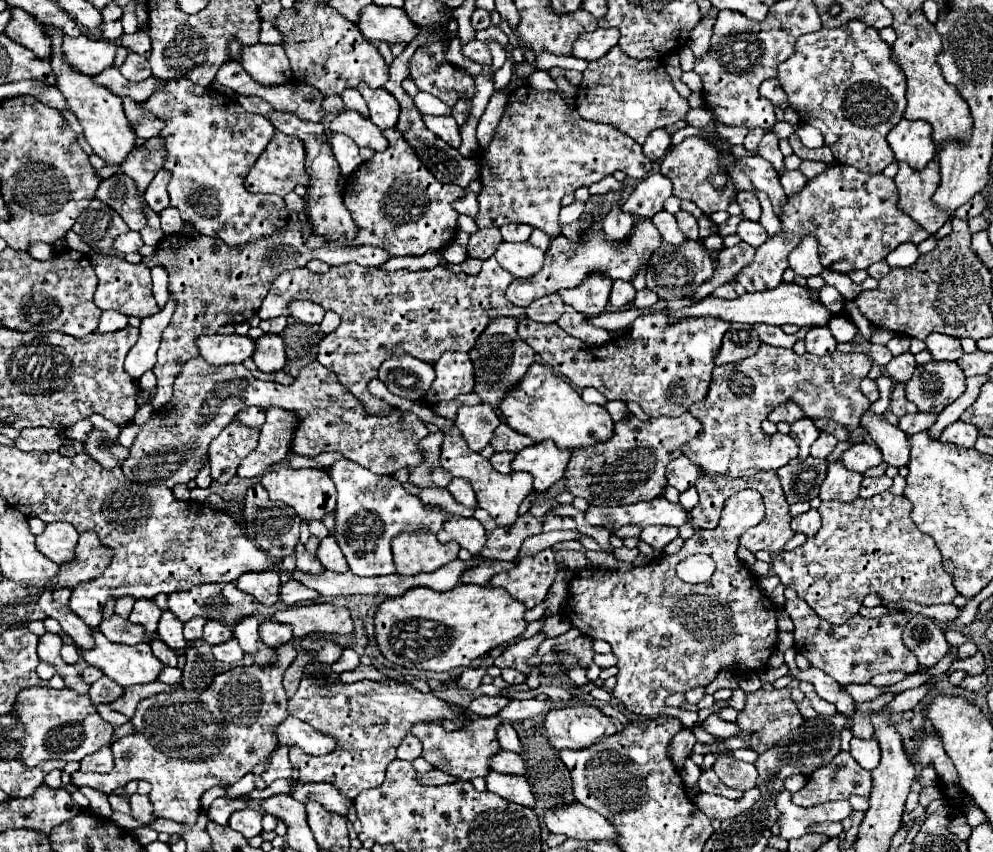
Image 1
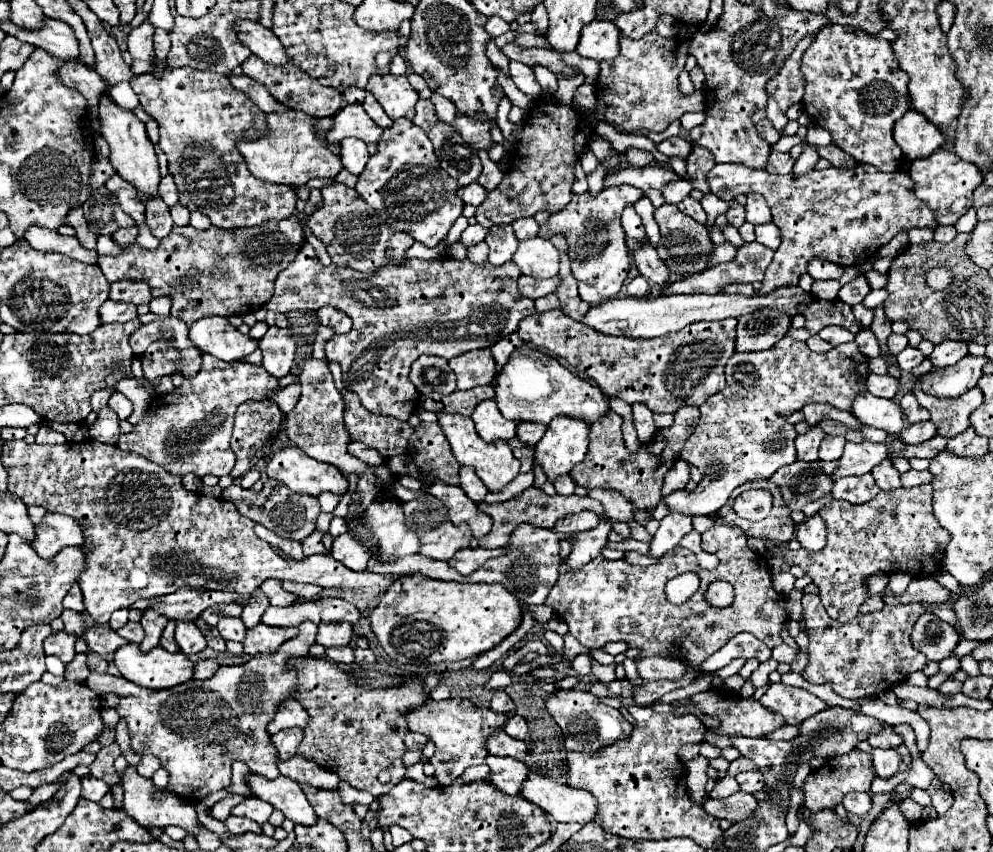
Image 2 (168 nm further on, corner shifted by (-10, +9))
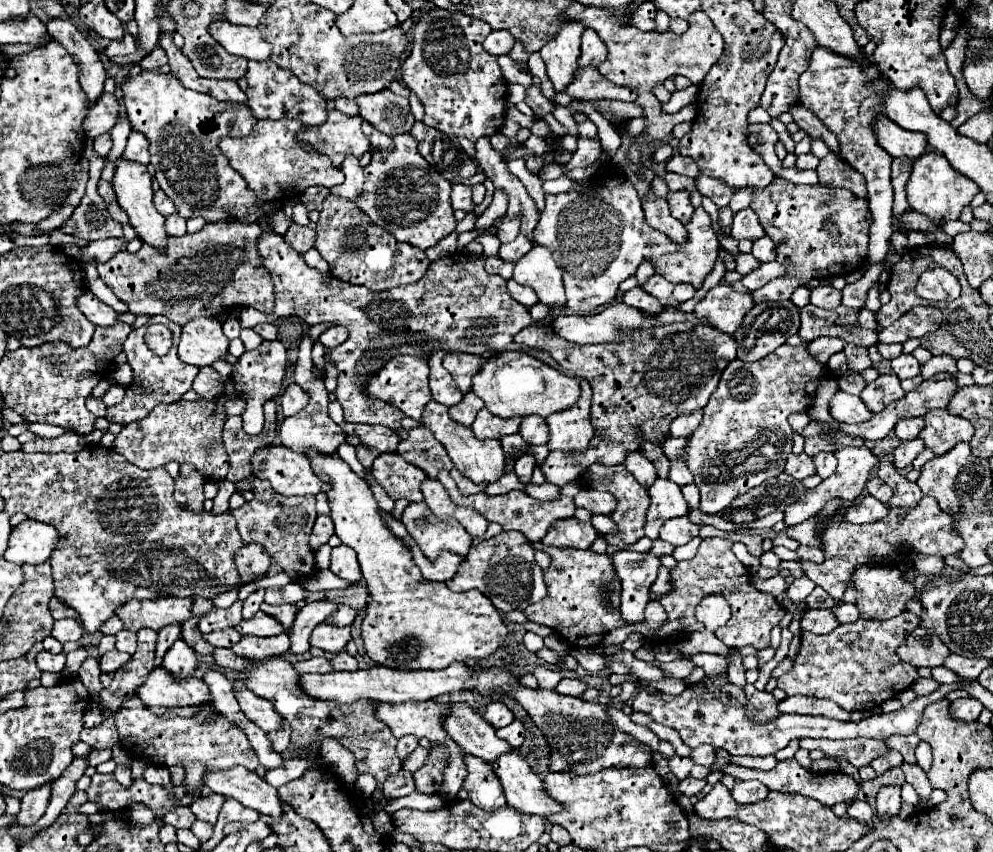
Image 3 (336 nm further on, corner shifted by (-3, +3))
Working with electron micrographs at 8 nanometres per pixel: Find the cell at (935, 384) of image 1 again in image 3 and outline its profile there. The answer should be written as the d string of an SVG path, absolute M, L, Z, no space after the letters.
M932 409L922 419L926 427L920 431L920 439L936 455L946 453L960 441L970 441L974 435L972 423L948 413L948 409Z

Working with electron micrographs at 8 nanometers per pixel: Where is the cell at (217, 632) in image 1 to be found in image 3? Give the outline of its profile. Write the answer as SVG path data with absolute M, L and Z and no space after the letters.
M230 627L230 629L222 629L222 631L212 631L212 633L206 633L204 635L204 639L208 641L208 643L212 643L214 647L232 647L234 643L238 643L240 641L240 633L236 633L236 629L234 627Z

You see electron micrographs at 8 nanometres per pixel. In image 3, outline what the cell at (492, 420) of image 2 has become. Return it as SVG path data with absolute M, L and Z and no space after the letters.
M480 409L472 423L472 431L478 439L502 439L504 435L518 433L520 417L514 419L500 419L492 415L488 409Z

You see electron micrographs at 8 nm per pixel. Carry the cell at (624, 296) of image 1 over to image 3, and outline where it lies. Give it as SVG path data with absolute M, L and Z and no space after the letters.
M634 287L634 289L626 291L624 297L622 297L622 301L624 301L628 307L640 309L640 311L644 311L644 313L648 313L648 315L656 315L656 313L662 311L662 303L660 303L656 297L644 293L642 287Z

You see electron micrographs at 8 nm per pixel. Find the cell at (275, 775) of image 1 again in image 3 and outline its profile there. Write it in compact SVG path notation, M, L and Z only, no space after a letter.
M284 723L282 729L268 733L268 739L272 741L272 749L276 753L288 751L288 747L290 747L290 727L288 727L288 723Z

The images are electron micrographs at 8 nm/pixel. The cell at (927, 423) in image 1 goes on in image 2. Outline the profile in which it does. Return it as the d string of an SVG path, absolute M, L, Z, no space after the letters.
M931 421L927 423L915 423L915 425L909 425L907 429L903 429L899 433L899 441L905 443L905 445L919 445L927 439L931 439L935 435L935 425Z

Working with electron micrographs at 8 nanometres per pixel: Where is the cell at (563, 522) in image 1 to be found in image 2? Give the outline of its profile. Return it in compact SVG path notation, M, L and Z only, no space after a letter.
M581 511L569 517L563 517L557 521L555 531L559 533L581 533L581 531L589 531L599 523L599 517L593 511Z

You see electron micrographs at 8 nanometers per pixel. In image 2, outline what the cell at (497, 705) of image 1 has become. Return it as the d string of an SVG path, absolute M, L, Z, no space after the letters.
M497 689L493 693L493 699L491 699L491 711L501 713L501 715L511 715L511 713L515 713L515 705L513 705L511 697L505 691Z

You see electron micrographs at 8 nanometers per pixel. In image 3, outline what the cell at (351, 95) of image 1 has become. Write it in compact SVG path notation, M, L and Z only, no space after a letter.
M362 121L362 131L370 139L372 149L392 149L392 145L394 145L392 137L380 133L374 125L368 125L368 121Z

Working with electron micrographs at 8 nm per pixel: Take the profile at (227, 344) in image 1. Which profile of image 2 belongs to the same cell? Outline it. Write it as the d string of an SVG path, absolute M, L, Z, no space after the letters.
M203 317L189 329L197 349L223 361L239 361L257 349L257 341L239 333L225 317Z

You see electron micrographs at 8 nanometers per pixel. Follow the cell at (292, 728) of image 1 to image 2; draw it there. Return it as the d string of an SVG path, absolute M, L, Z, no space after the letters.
M285 699L283 703L279 703L275 717L267 725L267 731L271 731L271 735L275 735L277 731L283 731L283 729L307 727L307 723L309 723L307 711L303 711L303 707L295 699Z

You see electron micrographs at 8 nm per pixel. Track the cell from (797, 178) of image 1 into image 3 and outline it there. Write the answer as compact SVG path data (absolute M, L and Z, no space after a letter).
M812 153L796 157L796 169L816 169L816 167L818 167L818 159Z

